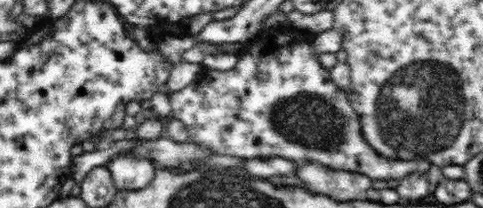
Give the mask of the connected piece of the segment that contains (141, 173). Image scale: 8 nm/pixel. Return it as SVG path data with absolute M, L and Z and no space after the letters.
M138 153L115 155L106 165L118 191L137 191L154 181L158 169L149 157L138 157Z

